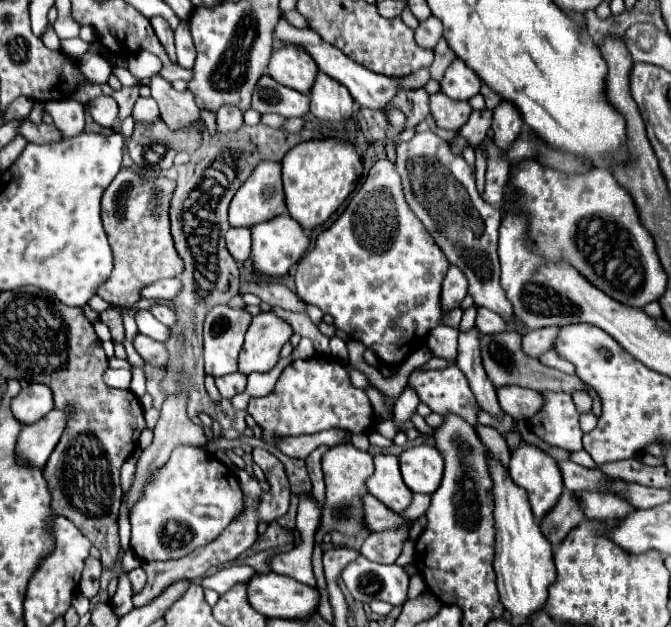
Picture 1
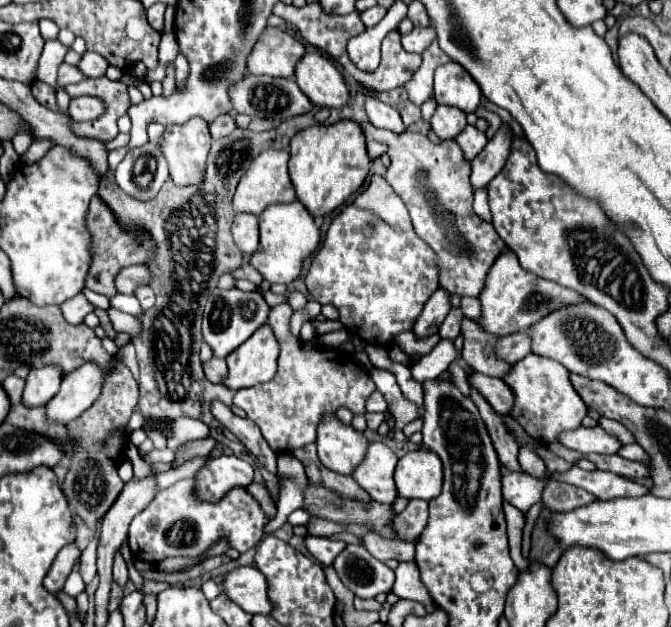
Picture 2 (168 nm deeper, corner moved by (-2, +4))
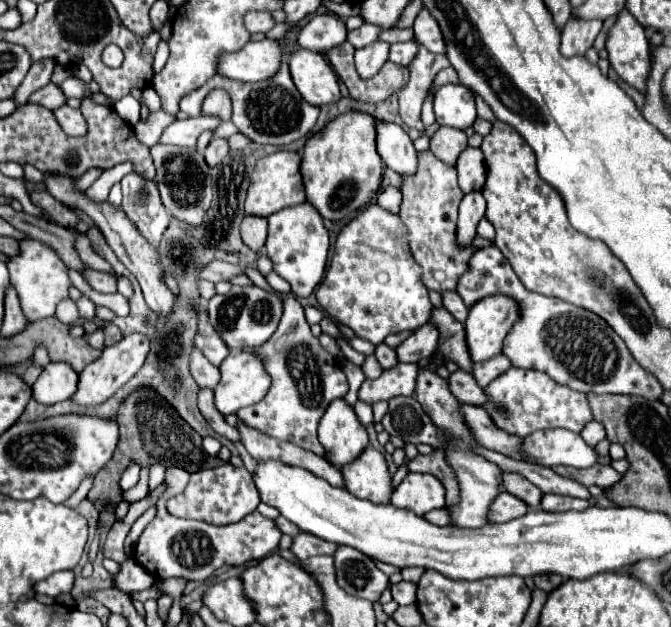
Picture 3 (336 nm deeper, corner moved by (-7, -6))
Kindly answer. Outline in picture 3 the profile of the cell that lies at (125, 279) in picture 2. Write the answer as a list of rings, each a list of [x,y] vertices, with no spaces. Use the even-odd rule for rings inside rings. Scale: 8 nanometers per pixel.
[[[85,268],[83,270],[83,278],[97,292],[109,292],[109,294],[117,292],[117,276],[109,276],[109,274]]]

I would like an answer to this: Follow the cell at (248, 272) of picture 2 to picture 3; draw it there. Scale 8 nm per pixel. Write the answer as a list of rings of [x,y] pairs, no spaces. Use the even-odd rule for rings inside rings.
[[[211,260],[209,264],[205,264],[199,270],[199,278],[211,280],[211,282],[229,280],[231,276],[237,276],[237,274],[243,274],[243,268],[235,266],[235,264],[229,264],[229,262],[223,262],[223,260]]]

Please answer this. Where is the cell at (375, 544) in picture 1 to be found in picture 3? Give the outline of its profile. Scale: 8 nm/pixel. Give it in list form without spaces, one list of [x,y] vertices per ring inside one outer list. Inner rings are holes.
[[[447,508],[433,510],[433,512],[429,512],[425,518],[427,518],[429,522],[437,524],[437,526],[447,526],[447,524],[451,524],[451,514],[449,514],[449,510],[447,510]]]

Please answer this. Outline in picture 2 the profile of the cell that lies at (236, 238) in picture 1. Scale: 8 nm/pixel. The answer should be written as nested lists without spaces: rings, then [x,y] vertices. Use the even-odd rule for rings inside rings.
[[[236,214],[232,224],[232,238],[244,254],[254,254],[258,250],[258,218],[252,214]]]

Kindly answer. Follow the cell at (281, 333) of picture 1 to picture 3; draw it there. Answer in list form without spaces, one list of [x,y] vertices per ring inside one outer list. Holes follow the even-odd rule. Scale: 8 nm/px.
[[[247,352],[229,354],[221,366],[221,380],[215,386],[215,408],[223,414],[235,414],[243,406],[259,402],[271,384],[261,360]]]

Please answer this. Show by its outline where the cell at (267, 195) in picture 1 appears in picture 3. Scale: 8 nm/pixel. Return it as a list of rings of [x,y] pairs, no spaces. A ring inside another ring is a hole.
[[[281,150],[271,156],[261,158],[253,170],[253,176],[251,176],[245,212],[255,214],[255,216],[271,216],[273,212],[279,212],[287,206],[295,206],[295,204],[305,202],[307,198],[305,198],[305,188],[303,188],[299,164],[301,164],[301,156],[297,152],[287,152],[287,150]]]

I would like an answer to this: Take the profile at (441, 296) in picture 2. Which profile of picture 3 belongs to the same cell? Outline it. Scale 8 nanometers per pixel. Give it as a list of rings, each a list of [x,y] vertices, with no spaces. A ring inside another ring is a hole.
[[[425,324],[395,348],[397,360],[417,364],[417,362],[421,362],[423,358],[429,358],[435,352],[437,340],[439,340],[439,332],[435,332],[435,326]]]

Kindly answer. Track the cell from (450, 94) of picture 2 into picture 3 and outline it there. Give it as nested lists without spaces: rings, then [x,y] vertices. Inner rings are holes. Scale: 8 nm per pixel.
[[[463,84],[441,86],[435,94],[435,122],[439,126],[451,126],[465,130],[477,118],[475,96]]]

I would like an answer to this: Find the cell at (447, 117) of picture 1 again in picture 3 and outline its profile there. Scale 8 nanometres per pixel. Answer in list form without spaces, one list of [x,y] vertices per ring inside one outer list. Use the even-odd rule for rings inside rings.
[[[439,128],[435,136],[431,138],[429,150],[445,164],[455,166],[457,156],[467,148],[467,136],[465,132],[459,132],[455,128]]]

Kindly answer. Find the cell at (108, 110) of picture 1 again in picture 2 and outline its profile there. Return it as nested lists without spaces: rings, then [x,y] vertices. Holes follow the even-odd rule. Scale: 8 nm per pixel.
[[[80,96],[80,98],[72,98],[68,114],[76,122],[88,122],[88,120],[100,118],[104,108],[106,106],[102,106],[102,100],[100,98],[96,98],[96,96]]]

